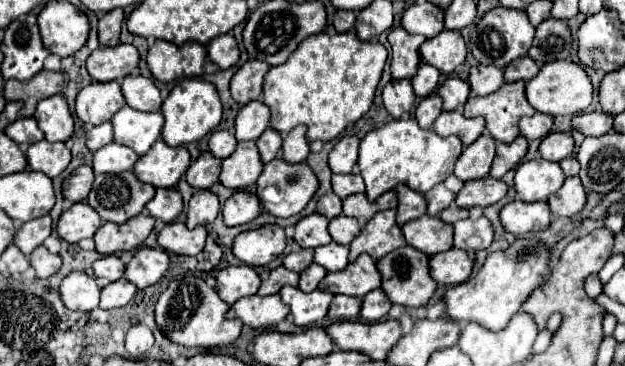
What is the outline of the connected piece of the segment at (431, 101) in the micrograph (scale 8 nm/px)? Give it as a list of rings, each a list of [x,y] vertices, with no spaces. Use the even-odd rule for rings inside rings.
[[[430,94],[430,96],[426,96],[418,104],[418,108],[416,108],[414,114],[416,114],[416,120],[418,120],[420,128],[430,130],[432,124],[434,124],[434,120],[440,116],[440,112],[442,112],[442,100],[440,100],[440,96],[438,94]]]

